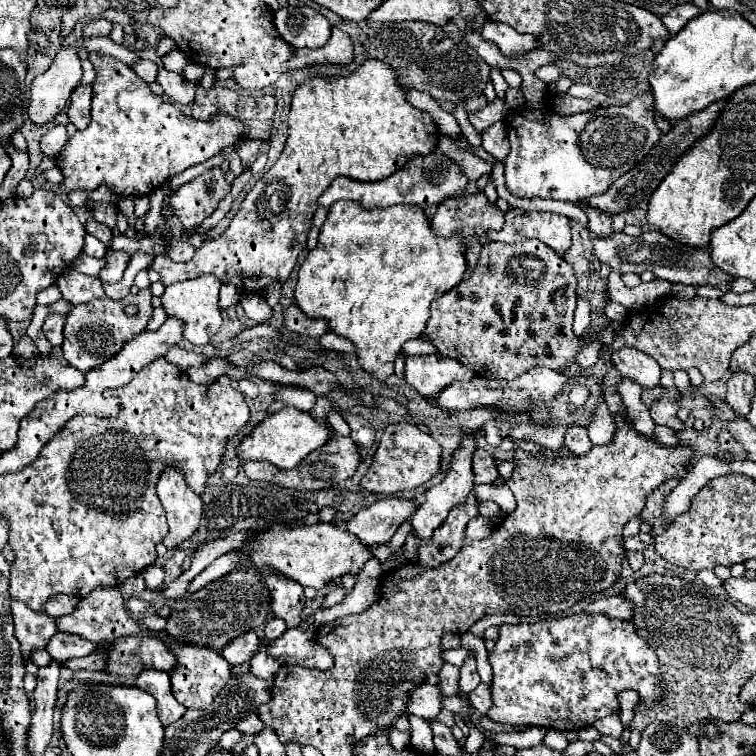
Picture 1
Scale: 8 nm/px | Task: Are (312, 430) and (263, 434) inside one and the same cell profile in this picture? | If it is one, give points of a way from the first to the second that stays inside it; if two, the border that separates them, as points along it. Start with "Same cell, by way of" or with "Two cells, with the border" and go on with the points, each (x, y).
Same cell, by way of (288, 433)

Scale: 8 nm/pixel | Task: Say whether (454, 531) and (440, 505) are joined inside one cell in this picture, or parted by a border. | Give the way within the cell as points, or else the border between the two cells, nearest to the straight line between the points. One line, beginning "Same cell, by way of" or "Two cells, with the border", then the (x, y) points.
Two cells, with the border (421, 543), (429, 544), (436, 529), (442, 526), (451, 510), (465, 504), (466, 499), (473, 492)

